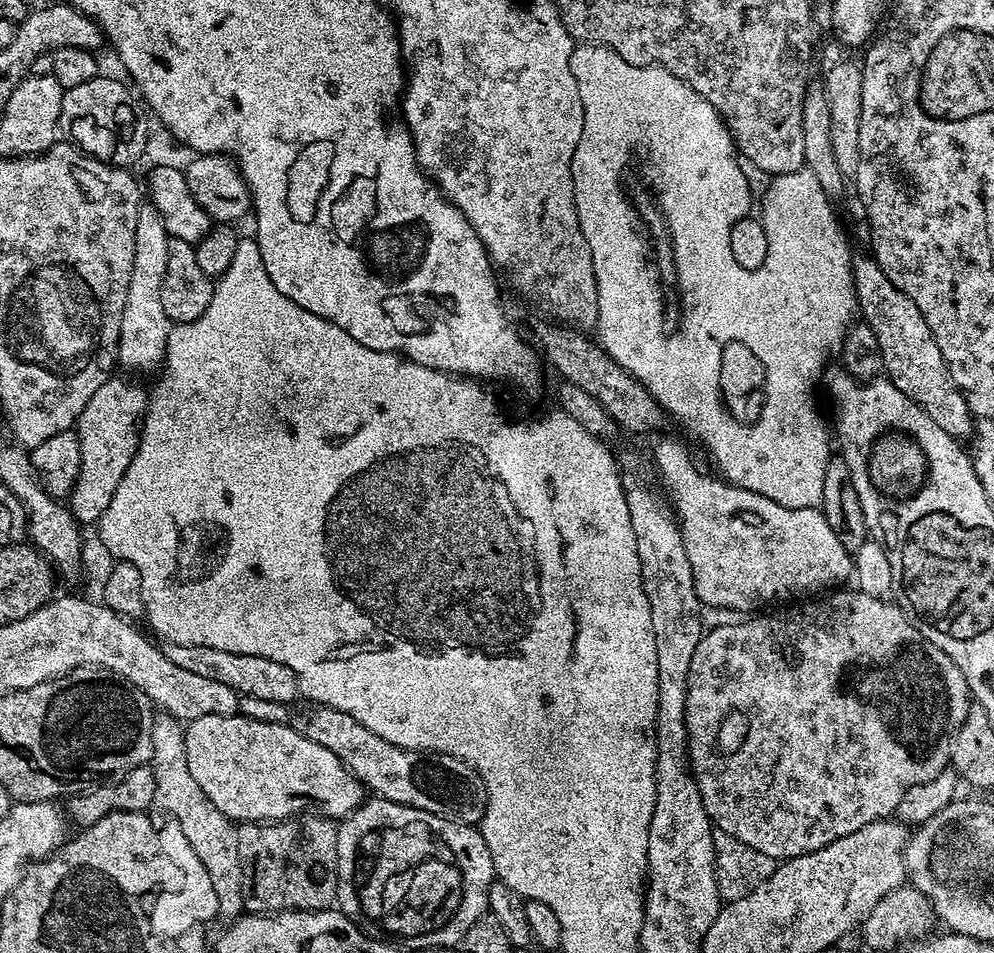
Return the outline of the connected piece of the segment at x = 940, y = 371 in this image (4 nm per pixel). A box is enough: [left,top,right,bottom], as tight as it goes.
[852,255,974,438]

